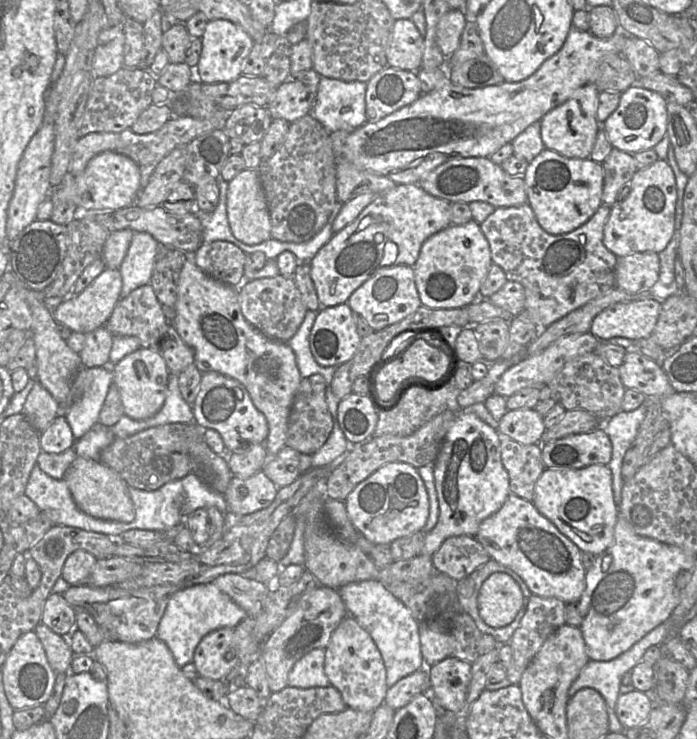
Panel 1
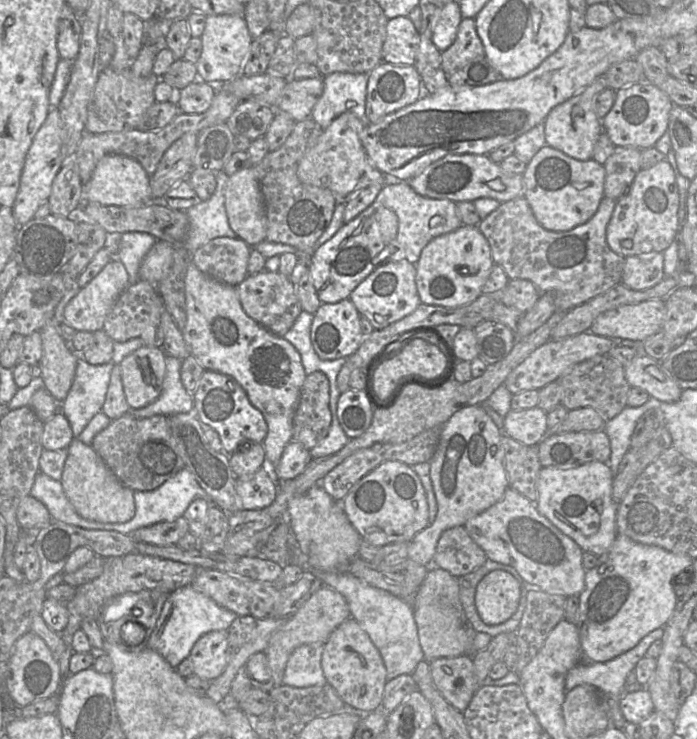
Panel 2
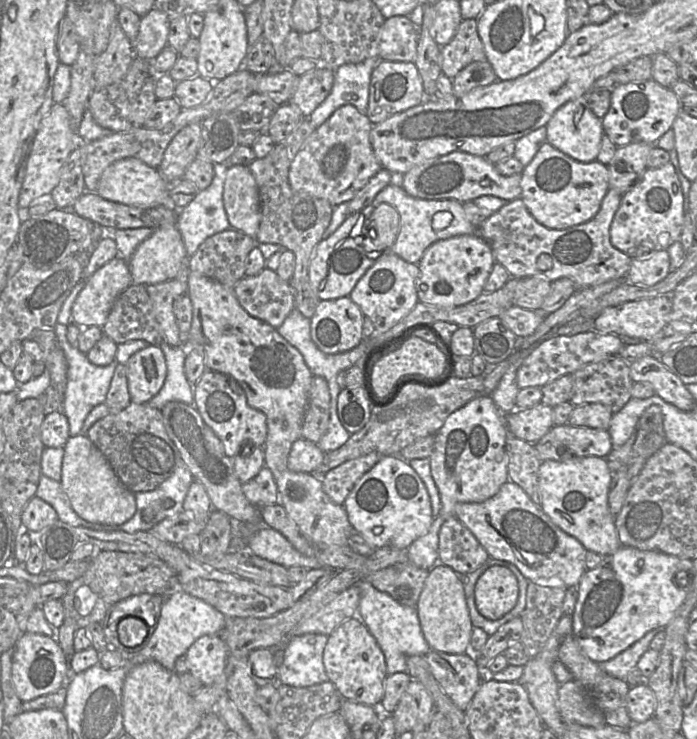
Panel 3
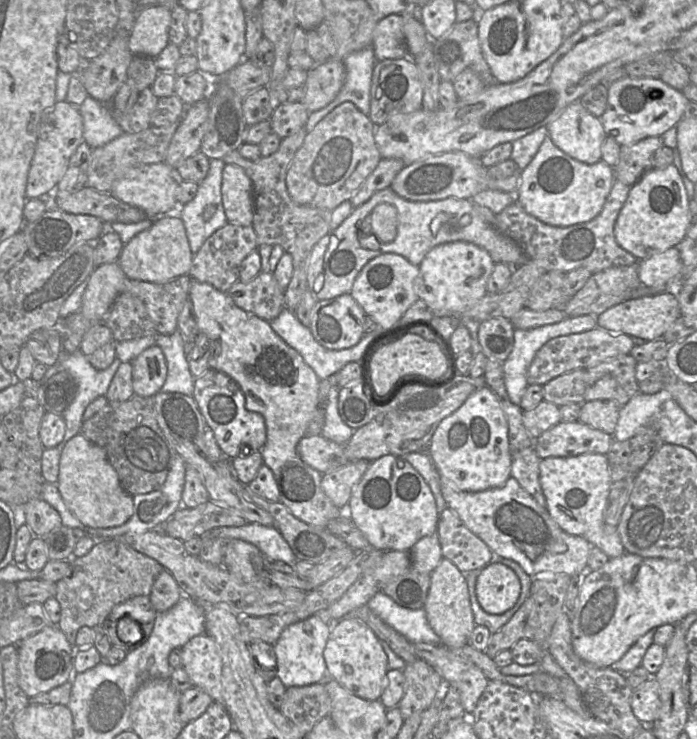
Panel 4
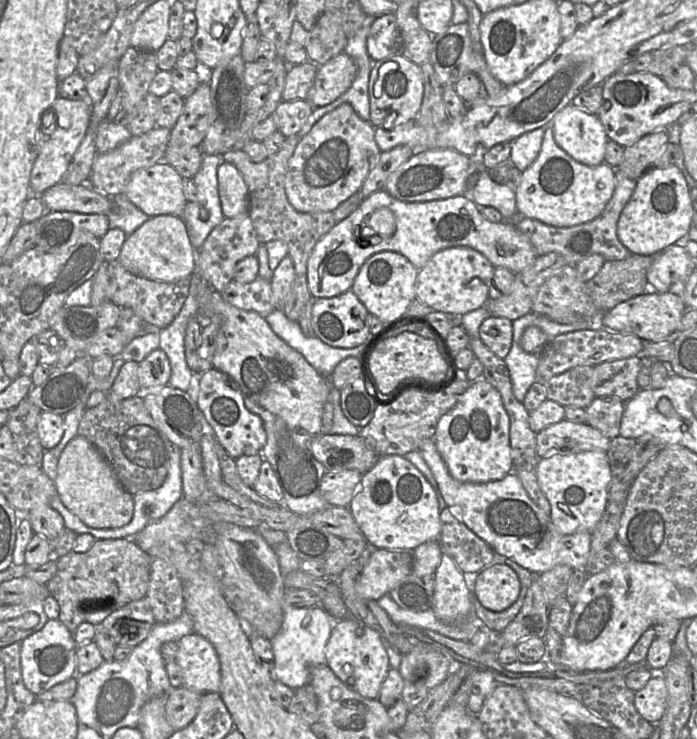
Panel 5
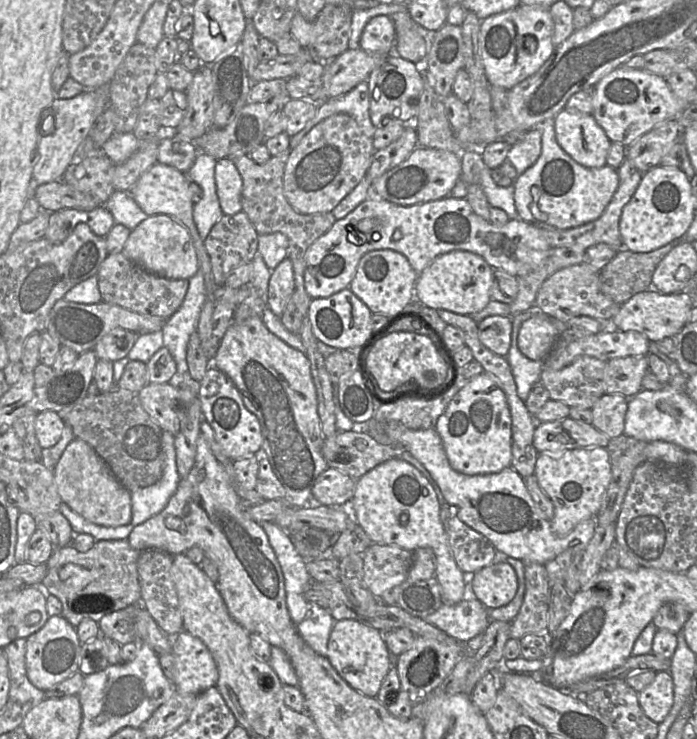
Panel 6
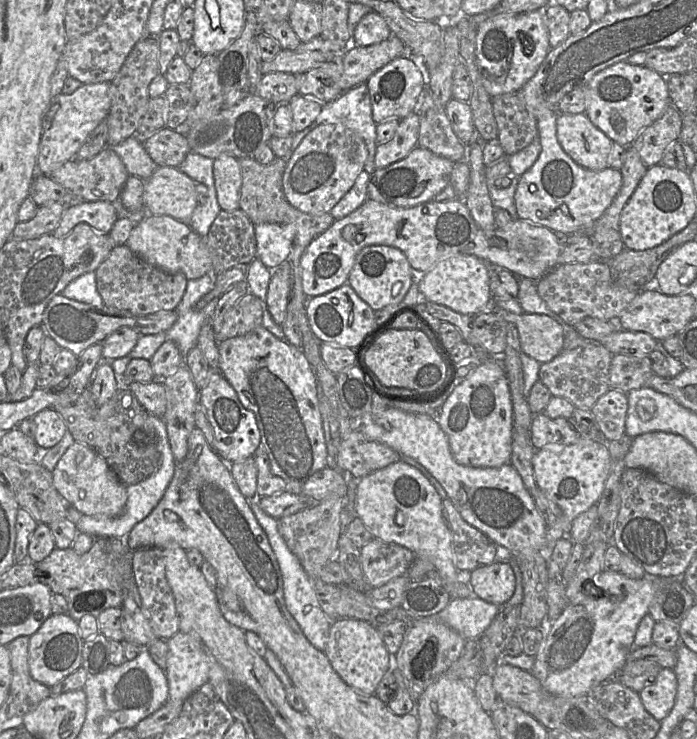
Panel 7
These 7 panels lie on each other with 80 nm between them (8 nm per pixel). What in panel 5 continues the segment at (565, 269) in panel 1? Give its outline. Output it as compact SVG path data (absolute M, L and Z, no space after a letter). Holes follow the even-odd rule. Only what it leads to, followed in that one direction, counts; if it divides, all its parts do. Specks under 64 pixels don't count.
M616 170L616 186L612 198L597 218L584 224L572 227L555 227L520 214L516 214L509 221L529 237L538 256L555 252L563 256L569 265L576 265L593 254L600 254L606 261L623 260L630 256L631 252L619 240L617 225L620 214L630 200L636 184L637 181L628 178L622 171Z

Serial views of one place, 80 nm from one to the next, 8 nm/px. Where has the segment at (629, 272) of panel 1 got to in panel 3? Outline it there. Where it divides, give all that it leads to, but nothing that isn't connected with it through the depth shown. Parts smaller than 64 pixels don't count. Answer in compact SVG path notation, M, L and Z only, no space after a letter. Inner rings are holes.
M659 251L647 258L632 259L625 281L634 285L653 286L671 271L668 251Z

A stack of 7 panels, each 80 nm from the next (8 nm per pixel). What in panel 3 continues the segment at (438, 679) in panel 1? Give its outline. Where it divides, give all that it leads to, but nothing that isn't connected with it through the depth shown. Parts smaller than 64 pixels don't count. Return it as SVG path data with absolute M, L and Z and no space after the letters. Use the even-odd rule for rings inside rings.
M430 650L424 655L443 692L464 713L485 678L475 654L448 654Z

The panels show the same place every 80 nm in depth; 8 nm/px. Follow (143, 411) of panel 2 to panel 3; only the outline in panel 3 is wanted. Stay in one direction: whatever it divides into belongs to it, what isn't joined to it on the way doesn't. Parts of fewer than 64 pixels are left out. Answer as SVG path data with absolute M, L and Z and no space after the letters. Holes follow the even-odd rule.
M164 341L160 344L160 348L166 360L166 379L160 391L149 400L148 405L161 410L171 401L194 404L194 386L187 380L184 371L188 349L183 345L173 347Z

